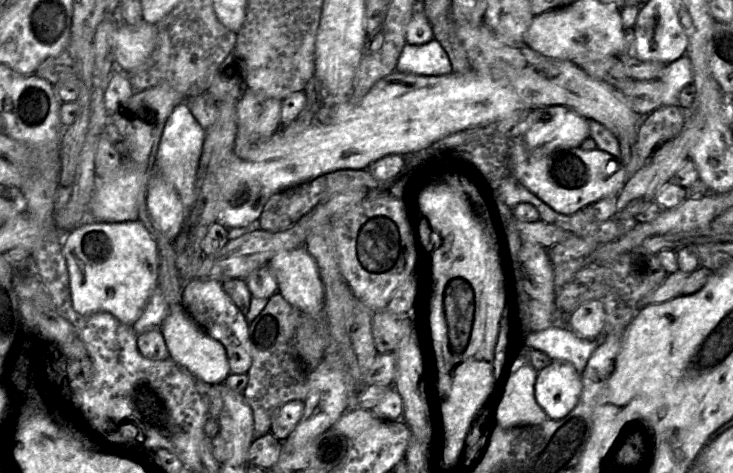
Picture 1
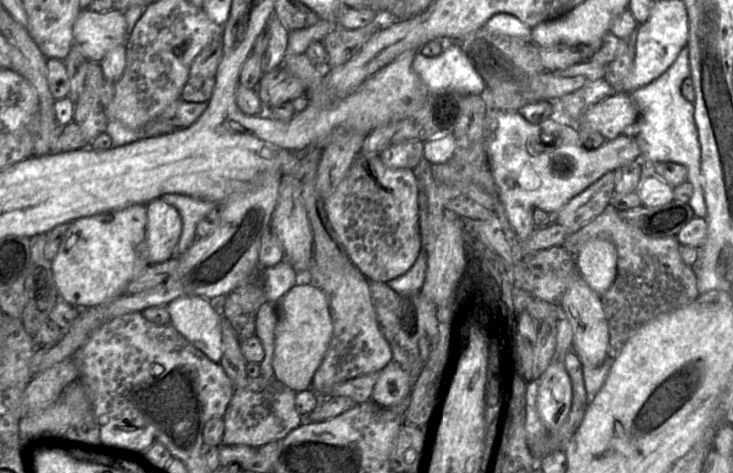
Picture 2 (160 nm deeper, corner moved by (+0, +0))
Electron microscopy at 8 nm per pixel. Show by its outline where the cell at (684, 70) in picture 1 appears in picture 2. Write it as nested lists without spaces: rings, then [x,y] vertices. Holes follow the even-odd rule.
[[[686,44],[665,72],[649,84],[629,93],[638,107],[639,119],[630,128],[629,134],[624,135],[636,138],[646,162],[671,161],[687,168],[687,181],[693,187],[688,204],[696,217],[705,219],[707,206],[700,165],[701,147],[694,121],[694,103],[688,101],[681,92],[682,82],[690,76],[690,71],[689,48]]]

